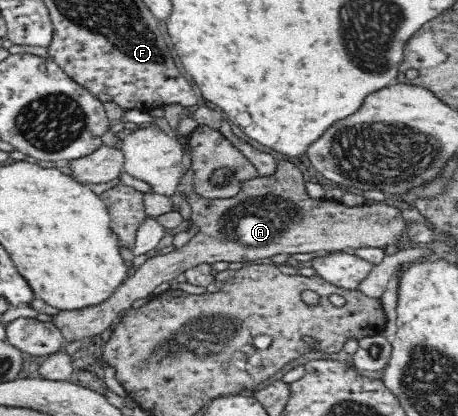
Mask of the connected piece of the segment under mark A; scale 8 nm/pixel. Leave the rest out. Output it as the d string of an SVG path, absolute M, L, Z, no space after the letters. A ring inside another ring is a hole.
M278 160L275 173L269 177L260 177L241 183L239 193L230 199L207 200L198 197L195 192L190 191L189 205L191 206L191 219L193 227L197 229L191 239L182 247L175 248L166 254L158 254L147 258L145 263L139 267L121 286L117 287L103 303L81 307L81 309L60 310L54 315L53 322L59 328L66 344L75 346L81 337L91 337L97 333L107 333L117 322L121 311L128 310L137 299L143 299L153 294L153 289L162 283L173 281L199 263L217 263L217 261L253 261L265 259L273 255L290 254L296 257L306 258L308 253L313 252L341 252L345 248L358 250L361 248L387 248L389 243L395 239L402 239L402 234L408 225L402 217L399 209L394 206L385 205L383 202L375 204L363 204L357 207L347 207L343 203L329 200L329 198L312 199L304 186L302 169L289 160Z

